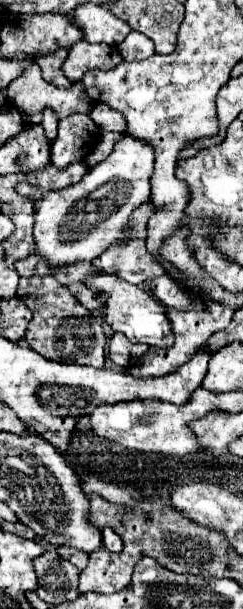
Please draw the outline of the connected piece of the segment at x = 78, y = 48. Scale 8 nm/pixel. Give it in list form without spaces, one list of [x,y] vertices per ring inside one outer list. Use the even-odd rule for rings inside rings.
[[[80,40],[78,44],[72,44],[62,70],[68,74],[84,74],[86,70],[94,70],[94,68],[104,70],[106,62],[100,60],[98,56],[108,56],[108,68],[114,68],[116,64],[122,62],[122,56],[114,46],[110,46],[110,44],[88,44],[88,42]]]

